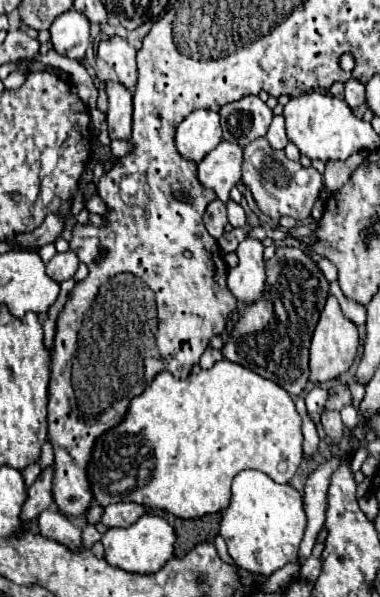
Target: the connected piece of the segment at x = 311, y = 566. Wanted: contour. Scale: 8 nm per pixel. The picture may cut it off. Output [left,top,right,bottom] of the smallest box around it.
[300,541,324,581]

